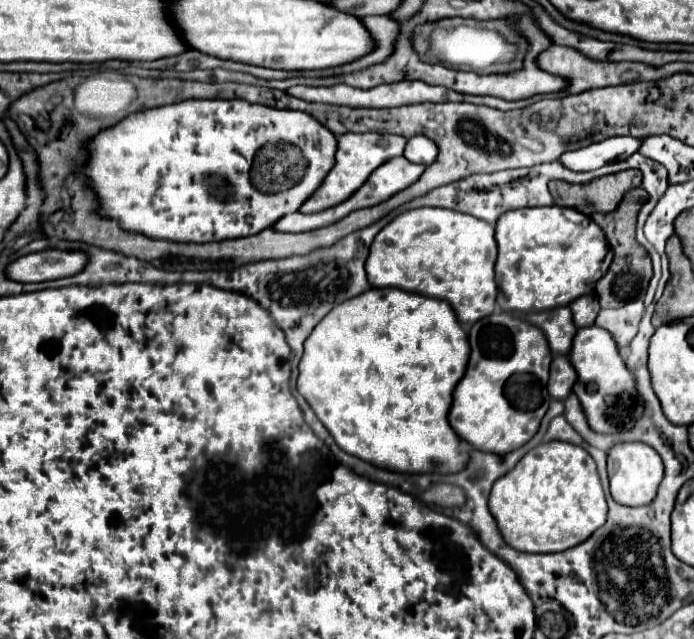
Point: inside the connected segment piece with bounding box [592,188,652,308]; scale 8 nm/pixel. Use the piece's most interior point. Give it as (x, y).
(627, 279)

